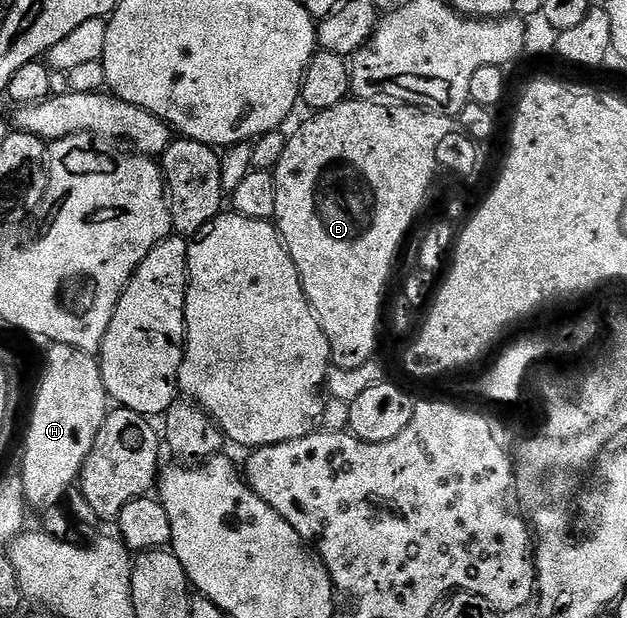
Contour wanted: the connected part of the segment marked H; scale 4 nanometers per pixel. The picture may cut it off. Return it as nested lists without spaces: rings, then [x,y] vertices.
[[[53,345],[50,350],[49,358],[45,361],[45,374],[41,377],[41,386],[37,389],[37,398],[33,401],[29,430],[25,433],[25,458],[19,466],[25,499],[30,506],[60,502],[60,497],[66,492],[65,497],[78,484],[83,463],[87,455],[91,455],[91,447],[99,435],[99,427],[103,427],[105,414],[111,409],[111,398],[105,391],[101,366],[96,356],[70,345]]]

